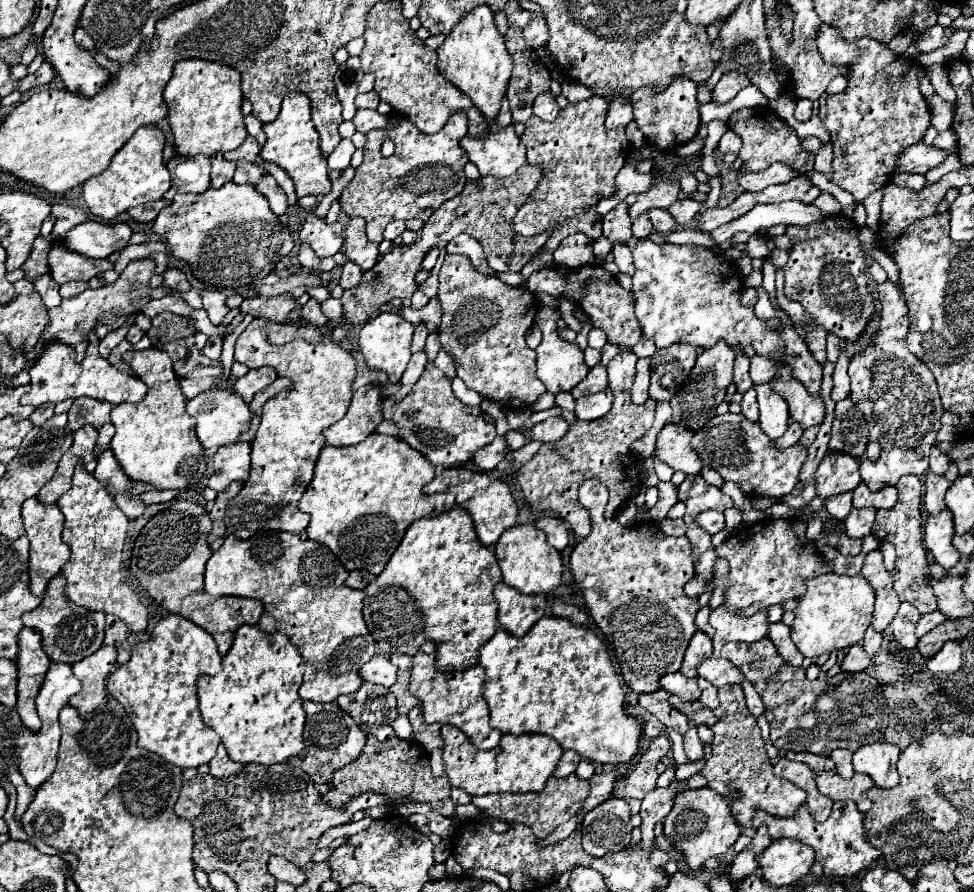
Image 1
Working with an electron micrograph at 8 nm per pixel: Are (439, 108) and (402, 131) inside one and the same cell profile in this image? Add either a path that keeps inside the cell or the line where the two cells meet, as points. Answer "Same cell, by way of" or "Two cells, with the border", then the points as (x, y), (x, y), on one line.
Two cells, with the border (394, 112), (402, 112), (406, 115), (424, 135), (433, 135), (445, 127), (453, 112), (460, 110), (468, 116), (467, 134)

